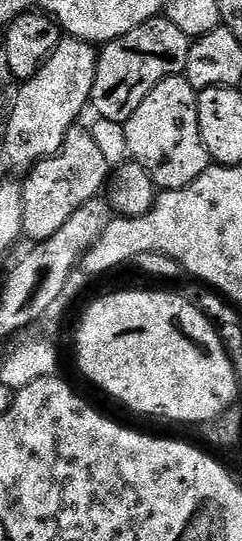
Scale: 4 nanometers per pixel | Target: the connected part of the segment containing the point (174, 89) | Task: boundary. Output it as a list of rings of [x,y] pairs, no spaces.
[[[184,75],[163,79],[163,83],[139,103],[139,111],[124,124],[129,157],[151,175],[158,190],[185,189],[211,164],[199,135],[197,94],[198,90],[191,87]]]

